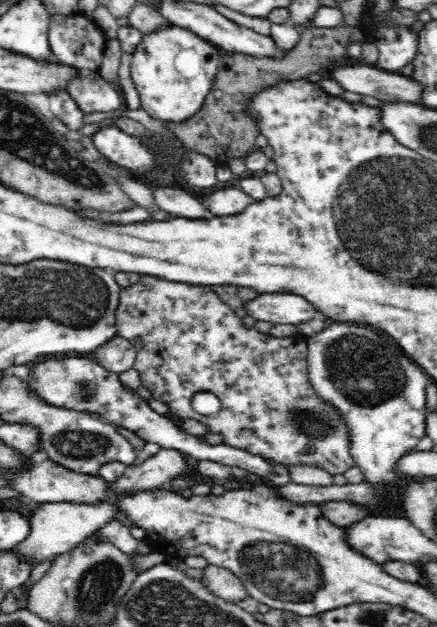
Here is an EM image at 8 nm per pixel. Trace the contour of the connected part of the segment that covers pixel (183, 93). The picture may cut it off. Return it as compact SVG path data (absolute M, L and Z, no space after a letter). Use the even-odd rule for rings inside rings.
M172 25L144 34L143 42L132 55L131 78L139 92L141 108L167 127L170 122L189 120L203 108L219 72L222 51L193 32Z

